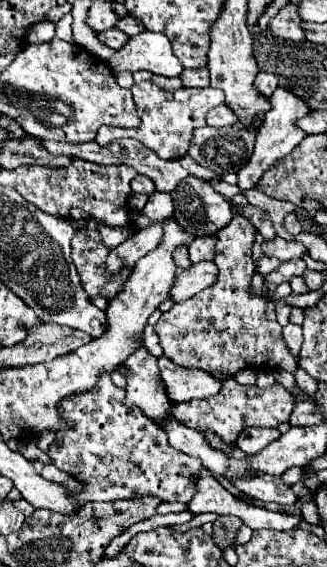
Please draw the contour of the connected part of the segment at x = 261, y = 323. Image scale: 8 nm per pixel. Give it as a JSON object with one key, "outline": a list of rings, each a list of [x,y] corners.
{"outline":[[[233,216],[233,220],[217,234],[215,244],[215,258],[217,264],[217,278],[215,282],[205,288],[203,292],[195,294],[189,300],[173,304],[171,310],[163,312],[159,322],[155,324],[155,334],[159,336],[159,344],[163,348],[163,356],[173,360],[177,366],[183,368],[201,368],[201,370],[225,370],[225,372],[237,372],[245,368],[255,370],[275,370],[277,366],[295,372],[297,370],[297,358],[287,350],[283,336],[281,336],[281,324],[275,318],[275,306],[269,298],[263,296],[251,296],[249,284],[255,272],[255,260],[253,260],[253,242],[255,232],[253,226],[243,216]]]}

